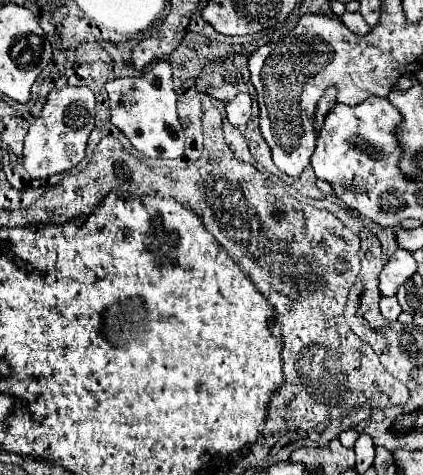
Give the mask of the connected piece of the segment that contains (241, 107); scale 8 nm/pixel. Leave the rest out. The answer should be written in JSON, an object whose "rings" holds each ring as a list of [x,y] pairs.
{"rings":[[[240,93],[240,95],[236,95],[232,101],[226,103],[226,119],[228,119],[234,127],[242,129],[242,127],[246,127],[248,119],[250,119],[250,107],[252,107],[250,95],[248,95],[248,93]]]}

